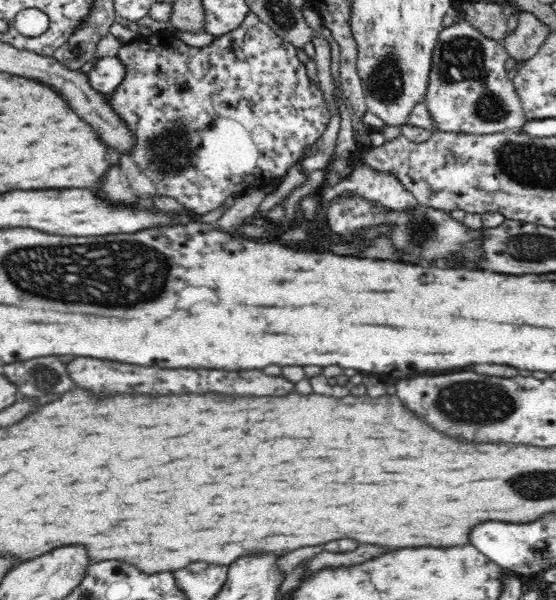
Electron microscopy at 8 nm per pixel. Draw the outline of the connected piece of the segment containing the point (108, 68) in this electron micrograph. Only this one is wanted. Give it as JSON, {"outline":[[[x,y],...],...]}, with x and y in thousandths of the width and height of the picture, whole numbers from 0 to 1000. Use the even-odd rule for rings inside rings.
{"outline":[[[210,95],[180,97],[158,120],[164,145],[180,157],[198,160],[221,137],[223,117]]]}

